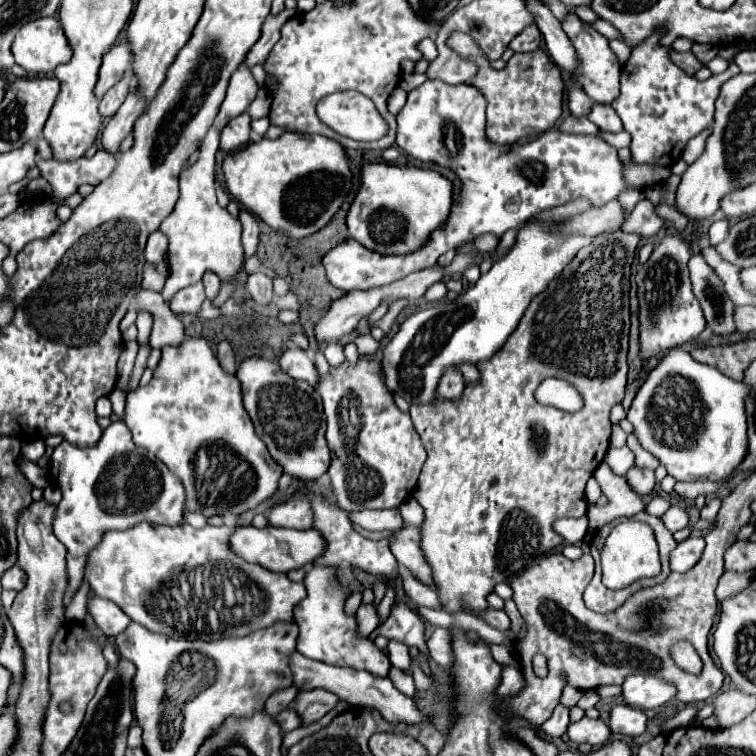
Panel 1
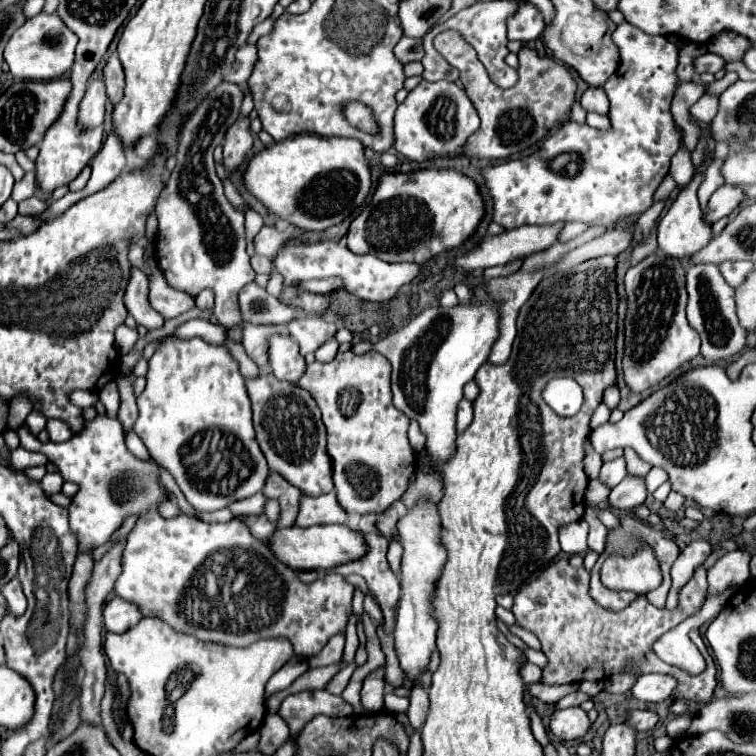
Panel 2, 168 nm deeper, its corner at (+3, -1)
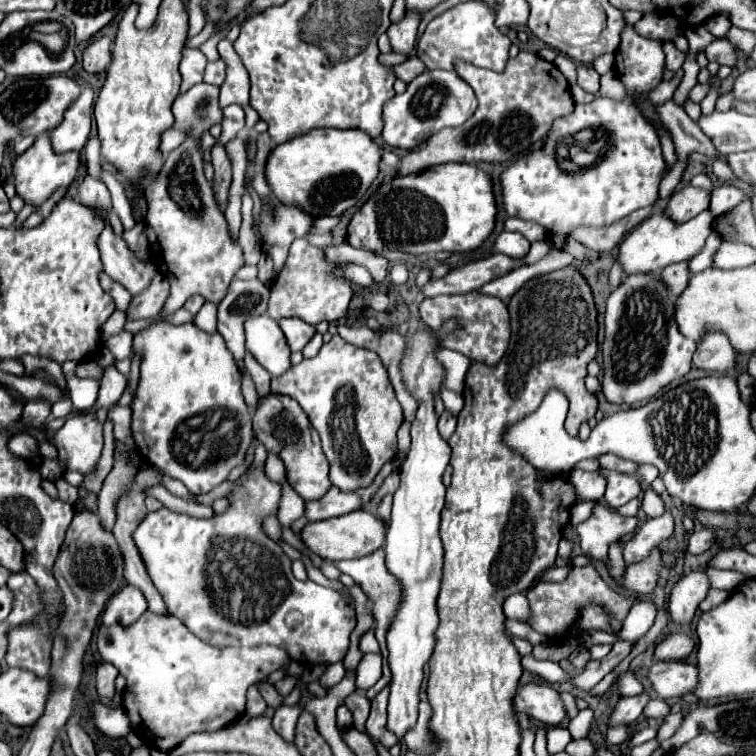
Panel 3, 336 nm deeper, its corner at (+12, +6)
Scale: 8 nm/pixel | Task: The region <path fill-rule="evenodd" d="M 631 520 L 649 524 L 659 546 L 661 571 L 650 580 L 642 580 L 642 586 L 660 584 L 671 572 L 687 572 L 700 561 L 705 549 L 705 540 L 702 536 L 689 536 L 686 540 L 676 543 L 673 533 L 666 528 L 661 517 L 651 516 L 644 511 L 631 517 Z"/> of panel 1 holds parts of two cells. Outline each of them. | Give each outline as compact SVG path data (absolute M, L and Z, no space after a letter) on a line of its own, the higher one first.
M646 511L636 514L634 517L631 517L631 520L649 524L659 546L661 571L659 572L659 575L650 578L650 580L642 580L640 584L642 584L642 586L655 586L655 584L660 584L671 573L669 567L669 554L677 546L676 540L673 538L673 533L666 528L666 525L662 522L661 517L651 516Z
M689 536L686 540L677 543L676 548L669 554L671 572L687 572L700 561L705 549L705 540L702 536Z

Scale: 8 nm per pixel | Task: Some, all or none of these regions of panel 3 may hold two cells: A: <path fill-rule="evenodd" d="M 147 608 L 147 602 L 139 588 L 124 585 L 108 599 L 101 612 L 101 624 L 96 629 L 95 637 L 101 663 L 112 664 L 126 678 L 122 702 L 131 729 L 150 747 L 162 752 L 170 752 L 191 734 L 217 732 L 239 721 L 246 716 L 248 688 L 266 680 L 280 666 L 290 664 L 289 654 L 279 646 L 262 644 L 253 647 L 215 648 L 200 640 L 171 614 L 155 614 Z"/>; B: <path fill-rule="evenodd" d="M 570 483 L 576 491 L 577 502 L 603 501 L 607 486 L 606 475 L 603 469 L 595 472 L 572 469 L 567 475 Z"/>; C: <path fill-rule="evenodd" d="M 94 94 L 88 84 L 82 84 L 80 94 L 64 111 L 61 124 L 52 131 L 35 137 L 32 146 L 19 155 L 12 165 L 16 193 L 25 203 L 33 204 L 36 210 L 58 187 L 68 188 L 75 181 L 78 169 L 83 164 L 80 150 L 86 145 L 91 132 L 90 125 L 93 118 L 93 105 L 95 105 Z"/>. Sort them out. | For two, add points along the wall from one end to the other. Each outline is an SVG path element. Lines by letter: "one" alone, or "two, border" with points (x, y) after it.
A: two, border (146, 608), (131, 623), (100, 624)
B: one
C: two, border (47, 133), (51, 145), (57, 151), (79, 151)

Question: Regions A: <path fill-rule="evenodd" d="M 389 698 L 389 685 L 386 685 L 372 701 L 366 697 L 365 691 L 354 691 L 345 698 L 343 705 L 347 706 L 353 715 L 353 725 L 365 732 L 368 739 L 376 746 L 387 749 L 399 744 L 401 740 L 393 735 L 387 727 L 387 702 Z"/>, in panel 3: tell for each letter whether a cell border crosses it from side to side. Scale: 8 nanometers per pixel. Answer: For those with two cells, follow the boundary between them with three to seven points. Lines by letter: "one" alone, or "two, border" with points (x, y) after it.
A: two, border (371, 701), (369, 712), (364, 722), (365, 731)

